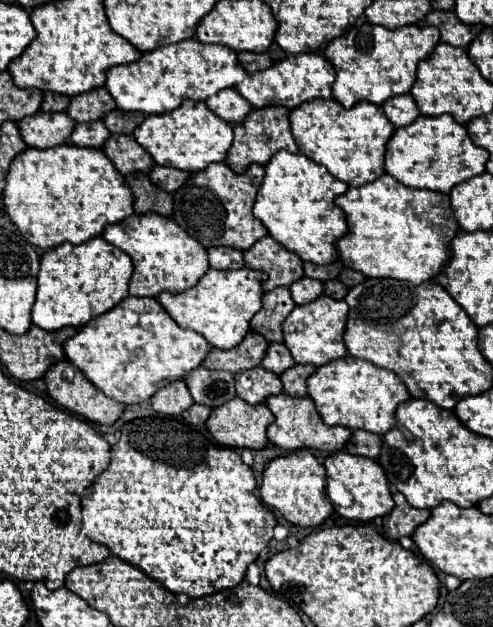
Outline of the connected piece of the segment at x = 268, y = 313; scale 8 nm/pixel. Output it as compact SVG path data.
M277 287L263 295L261 311L251 319L251 329L261 333L269 343L283 343L283 321L293 311L295 301L287 287Z

